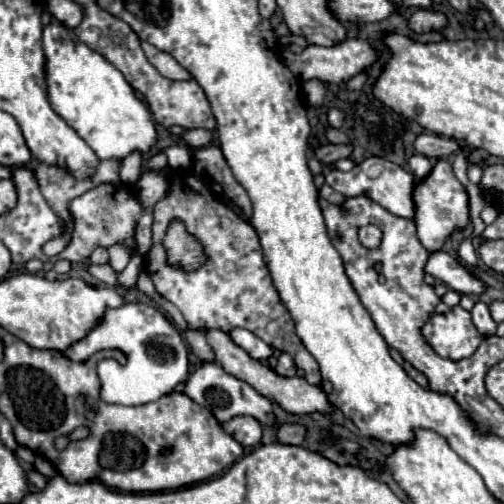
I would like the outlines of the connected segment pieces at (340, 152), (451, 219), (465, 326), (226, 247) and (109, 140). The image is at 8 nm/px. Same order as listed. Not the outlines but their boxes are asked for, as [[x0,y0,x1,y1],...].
[[315,144,351,166],[413,158,469,252],[423,306,483,360],[145,174,321,384],[43,22,157,158]]

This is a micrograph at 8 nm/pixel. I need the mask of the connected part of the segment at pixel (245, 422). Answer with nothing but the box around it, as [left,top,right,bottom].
[223,416,263,448]

